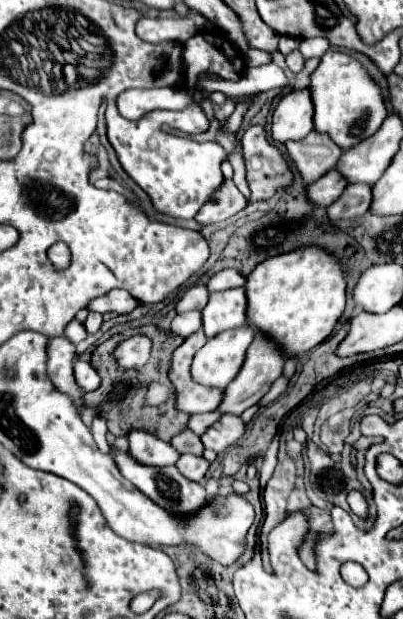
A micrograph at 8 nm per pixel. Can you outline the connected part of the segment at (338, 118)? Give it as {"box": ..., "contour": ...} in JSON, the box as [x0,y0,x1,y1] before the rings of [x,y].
{"box":[309,51,387,151],"contour":[[[327,51],[317,69],[309,75],[309,91],[315,107],[315,131],[325,133],[343,151],[371,137],[387,117],[381,87],[367,75],[367,71],[349,55]]]}

